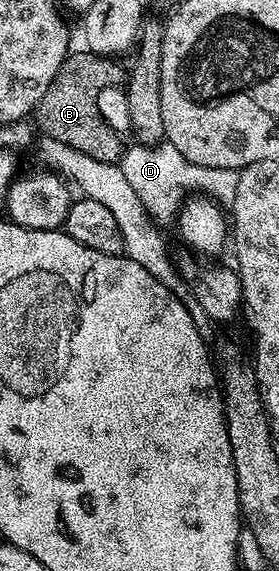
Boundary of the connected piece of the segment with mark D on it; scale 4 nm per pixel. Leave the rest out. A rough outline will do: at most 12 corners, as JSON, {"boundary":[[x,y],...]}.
{"boundary":[[170,142],[134,143],[119,161],[151,217],[187,195],[233,206],[240,171],[200,167]]}

